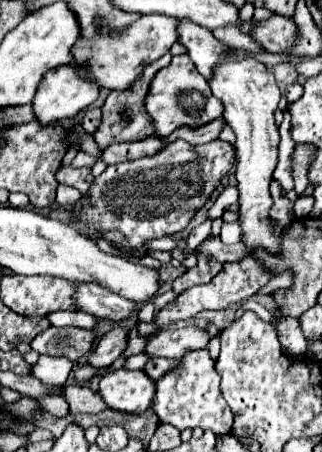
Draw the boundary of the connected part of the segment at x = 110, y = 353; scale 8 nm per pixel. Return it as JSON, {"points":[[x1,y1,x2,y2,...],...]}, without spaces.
{"points":[[116,327,110,333,106,333,98,341,98,347,94,347,92,353,88,355,88,365,94,369,102,369,102,367,112,365,128,345,126,335,128,335,128,331,122,327]]}

